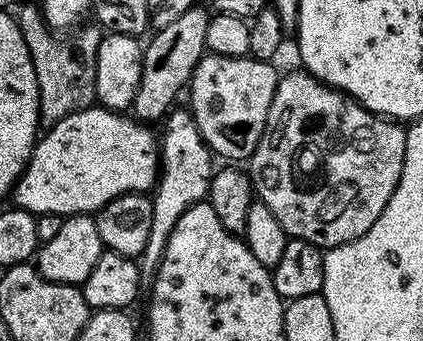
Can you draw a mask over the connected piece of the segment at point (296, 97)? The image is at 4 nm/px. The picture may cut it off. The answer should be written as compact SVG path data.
M296 68L292 74L284 73L280 77L277 88L273 92L273 104L269 104L269 116L265 120L263 135L249 159L251 184L255 188L258 201L267 205L269 212L273 212L273 216L277 216L277 224L281 224L281 228L285 228L288 238L309 240L309 244L329 251L335 246L349 244L353 240L365 236L365 232L369 232L369 228L373 228L377 216L381 216L381 212L385 212L385 204L389 204L389 196L393 196L393 192L401 180L401 168L405 164L406 139L407 131L398 121L382 118L380 114L369 112L360 102L348 98L343 91L326 86L325 83L318 82L306 70Z

